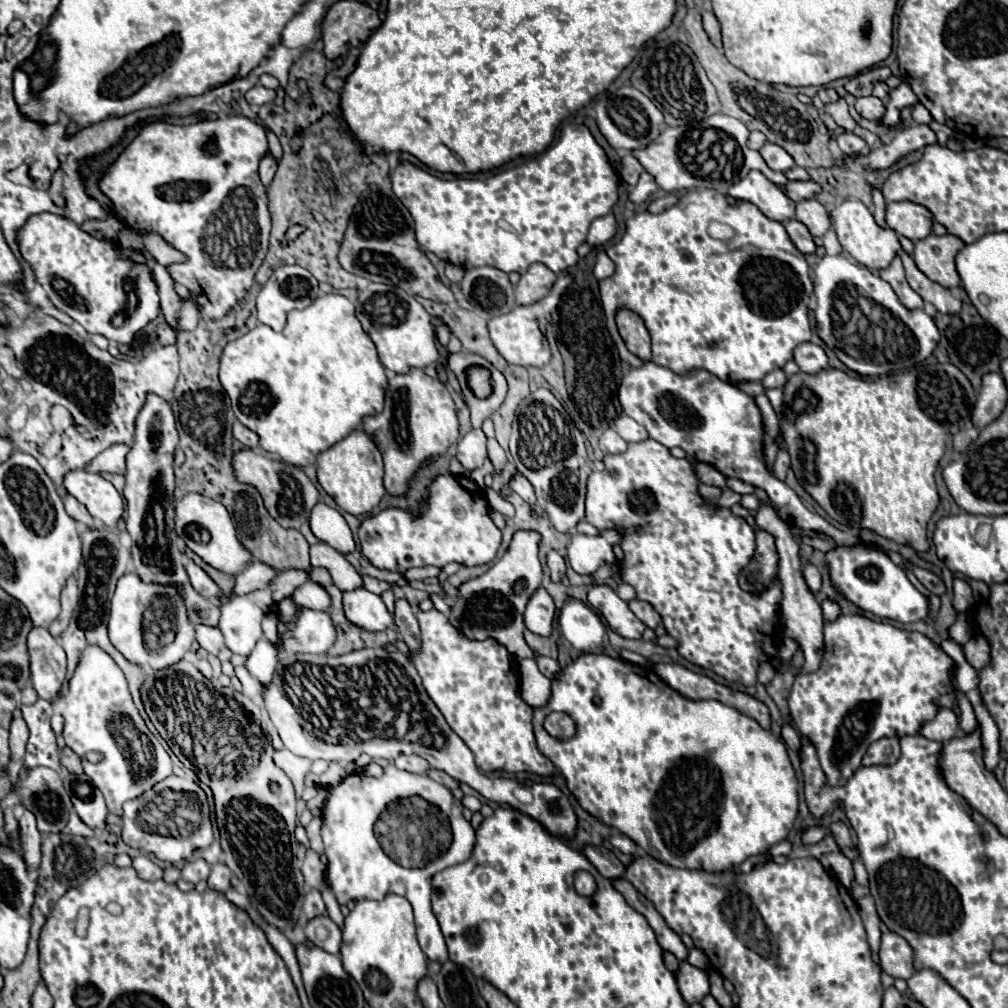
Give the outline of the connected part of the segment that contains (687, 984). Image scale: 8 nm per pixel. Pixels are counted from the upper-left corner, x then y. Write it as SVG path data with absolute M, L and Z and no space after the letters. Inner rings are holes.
M682 961L678 968L678 988L688 1004L700 1002L710 992L710 974Z

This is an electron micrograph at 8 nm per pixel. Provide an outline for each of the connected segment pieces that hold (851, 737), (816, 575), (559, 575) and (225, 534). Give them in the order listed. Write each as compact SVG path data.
M840 616L834 622L826 622L822 664L816 672L796 676L788 704L796 728L816 748L828 784L846 784L862 766L862 756L872 742L894 734L916 734L922 722L934 718L938 710L934 698L952 690L952 678L948 676L952 664L952 658L920 632L906 632L864 616Z
M804 570L802 576L804 576L806 586L810 588L810 592L816 594L816 592L820 590L820 584L822 584L822 576L820 576L820 572L818 572L818 570Z
M552 550L552 552L548 554L546 564L548 564L548 570L550 570L552 582L562 582L564 576L566 576L566 562L564 562L564 558L562 558L558 552Z
M186 494L184 498L176 500L176 534L186 542L186 546L196 552L206 564L210 564L216 570L222 570L226 574L236 574L246 564L250 564L250 554L240 546L236 538L236 528L230 520L228 510L202 494Z

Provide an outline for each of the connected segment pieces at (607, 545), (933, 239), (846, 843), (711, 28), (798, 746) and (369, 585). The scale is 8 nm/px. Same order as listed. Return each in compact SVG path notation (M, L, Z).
M608 528L600 530L598 536L572 534L570 544L566 548L568 562L578 574L592 576L602 564L616 562L614 546L622 542L622 530Z
M930 234L914 242L914 262L930 280L946 288L954 288L960 284L954 260L962 248L964 242L952 234Z
M832 822L830 830L832 830L834 840L836 840L836 842L838 842L838 846L842 848L842 852L844 852L850 860L854 860L854 858L858 856L858 852L856 852L856 850L852 850L852 838L850 838L848 826L846 826L844 822Z
M702 12L702 16L704 16L704 28L706 28L706 32L708 32L708 36L710 36L710 40L712 40L712 44L718 48L718 50L722 50L722 40L720 40L720 24L718 24L718 20L716 20L716 16L712 14L712 12Z
M784 724L784 728L782 728L782 738L784 738L784 742L786 742L786 746L788 746L790 750L794 750L796 754L800 754L800 750L802 750L802 742L800 742L798 732L796 732L792 726Z
M364 576L364 586L366 586L366 590L370 590L374 594L382 594L386 590L392 590L392 586L388 582L380 582L380 580L368 578L368 576Z

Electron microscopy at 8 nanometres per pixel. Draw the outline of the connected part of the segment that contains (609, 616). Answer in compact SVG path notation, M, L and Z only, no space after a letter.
M608 584L592 586L588 590L588 604L604 616L612 632L624 638L634 638L634 640L642 638L646 626L638 620L638 616L628 608L628 604L620 600L620 596Z

